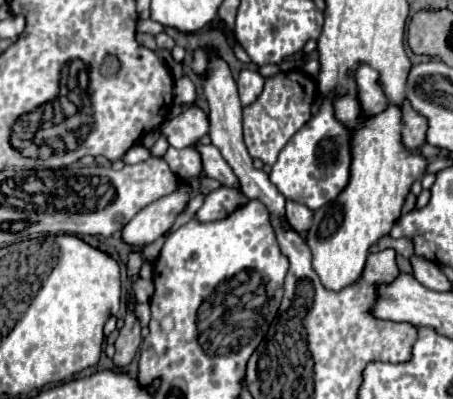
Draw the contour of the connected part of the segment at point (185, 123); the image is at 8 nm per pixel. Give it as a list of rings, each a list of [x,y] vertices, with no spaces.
[[[191,107],[179,117],[167,121],[161,127],[161,133],[167,137],[169,145],[183,149],[183,147],[193,147],[199,143],[203,135],[209,133],[209,117],[205,115],[203,109]]]

